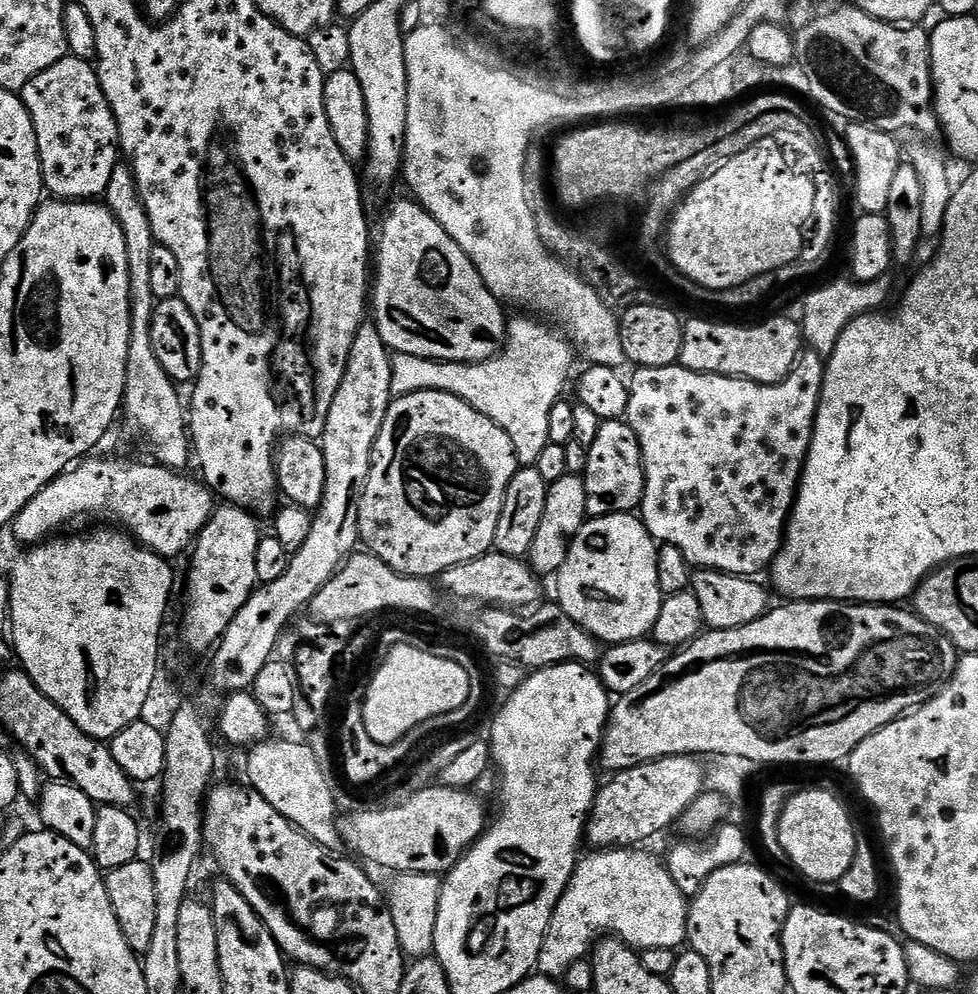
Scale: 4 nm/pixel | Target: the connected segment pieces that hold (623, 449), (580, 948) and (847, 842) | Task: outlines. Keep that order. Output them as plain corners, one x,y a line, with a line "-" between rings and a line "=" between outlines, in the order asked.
627,419
603,421
598,430
598,438
594,438
587,449
588,461
582,475
589,517
635,513
644,501
644,463
640,443
=
633,846
630,848
609,848
607,850
596,850
591,854
593,856
585,855
583,859
579,861
574,870
574,874
570,878
570,882
566,886
566,890
562,894
562,898
558,902
558,906
554,906
554,914
550,918
550,926
546,930
544,935
544,941
542,942
542,950
540,951
540,957
536,963
539,975
550,976
553,978
562,978
570,970
570,966
574,966
574,962
585,959
591,953
594,945
601,938
612,937
617,940
623,940
624,943
629,944
630,947
643,950
646,948
671,948
673,950
679,949
681,945
687,941
688,938
688,910
690,907
689,897
682,894
682,890
678,890
678,886
674,886
674,878
670,878
668,873
668,865
663,859
660,860
656,856
651,856
648,852
643,852
645,849
640,846
=
812,788
809,792
789,795
788,805
782,810
780,819
780,841
784,847
784,856
808,880
817,880
820,884
835,885
850,870
850,862
854,862
858,833
844,809
844,804
832,792
819,792

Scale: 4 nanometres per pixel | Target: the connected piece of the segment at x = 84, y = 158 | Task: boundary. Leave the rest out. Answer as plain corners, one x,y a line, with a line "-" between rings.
63,56
25,86
22,99
38,138
44,192
57,200
95,201
103,197
122,153
116,119
106,94
102,94
95,67
77,56

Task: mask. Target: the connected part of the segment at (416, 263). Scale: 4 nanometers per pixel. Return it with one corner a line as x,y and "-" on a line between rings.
407,199
393,202
380,224
380,241
374,244
374,289
370,306
374,308
374,323
382,334
382,342
393,353
443,360
446,364
481,364
483,360
492,360
504,349
508,338
510,320
504,317
505,305
482,282
462,246
415,199

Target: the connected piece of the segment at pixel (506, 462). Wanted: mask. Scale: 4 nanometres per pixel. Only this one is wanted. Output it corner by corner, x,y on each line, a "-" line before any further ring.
422,390
414,394
395,397
388,408
386,422
382,422
382,430
378,434
376,445
372,451
370,478
366,482
366,490
362,494
362,502
358,510
358,526
363,547
368,547
365,549
371,555
386,562
386,566
390,566
396,572
401,572
404,576
425,578
439,577
441,572
450,570
462,562
470,562
474,558
484,556
493,551
494,530
498,530
498,518
502,518
502,502
506,498
510,478
514,478
517,467
516,451
510,434
506,434
506,430
502,430
502,426
498,426
493,420
486,418
486,414
474,410
474,406
470,406
462,398
438,390

